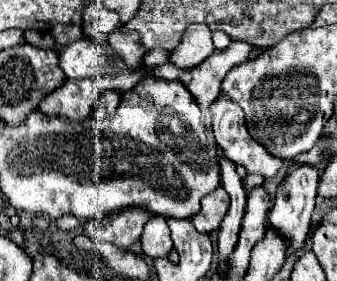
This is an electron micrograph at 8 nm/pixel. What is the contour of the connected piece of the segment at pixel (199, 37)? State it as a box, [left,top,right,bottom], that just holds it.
[169,23,213,69]

